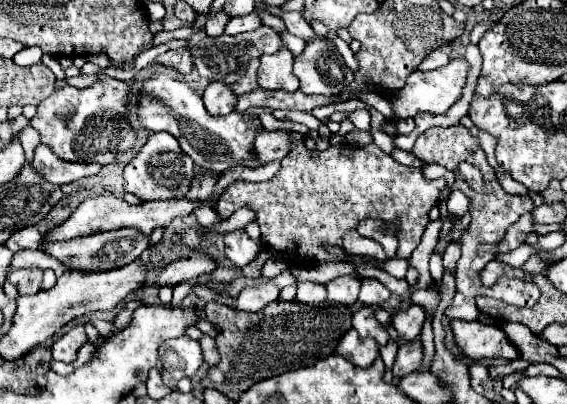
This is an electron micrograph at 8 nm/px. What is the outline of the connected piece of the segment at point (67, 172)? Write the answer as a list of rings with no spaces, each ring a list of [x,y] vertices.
[[[40,144],[36,148],[32,166],[38,174],[44,176],[44,180],[48,180],[50,184],[56,184],[56,186],[64,186],[64,184],[76,182],[76,180],[86,178],[86,176],[96,176],[102,170],[100,164],[68,164],[68,162],[62,162],[60,158],[52,156],[52,152],[48,148],[44,148],[44,144]]]

